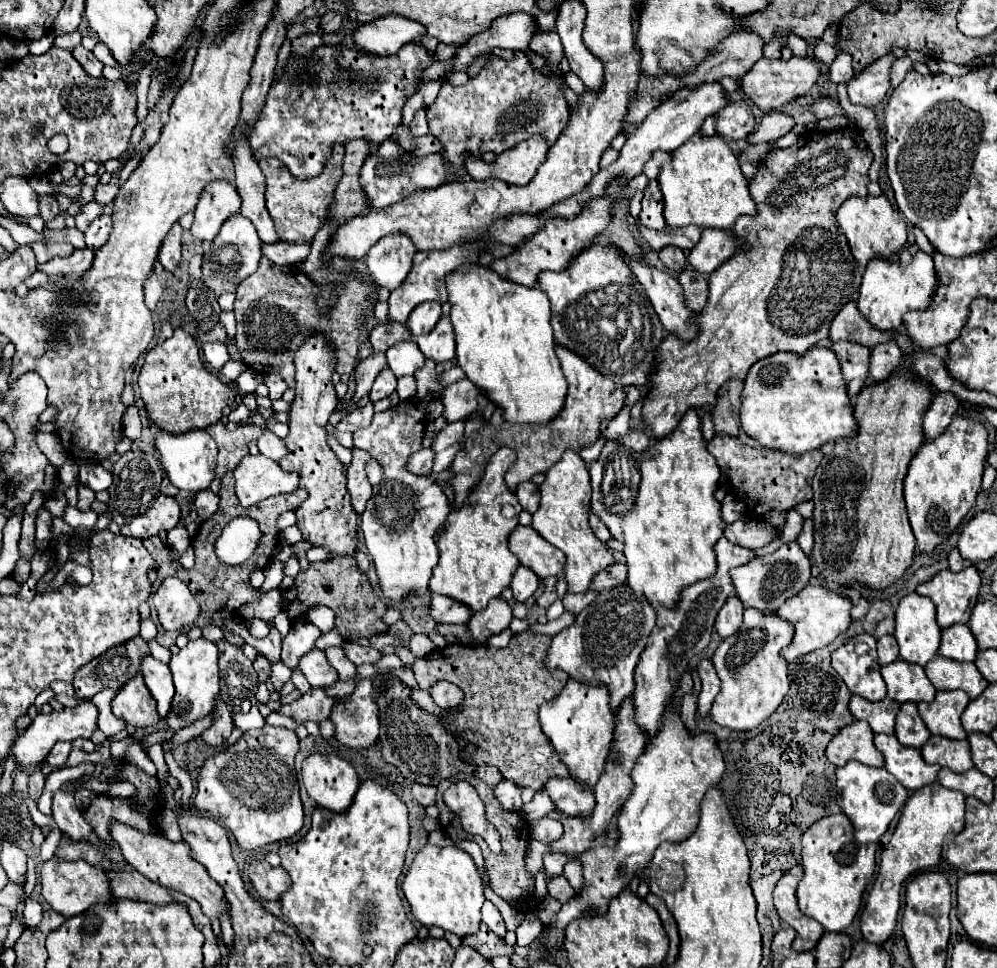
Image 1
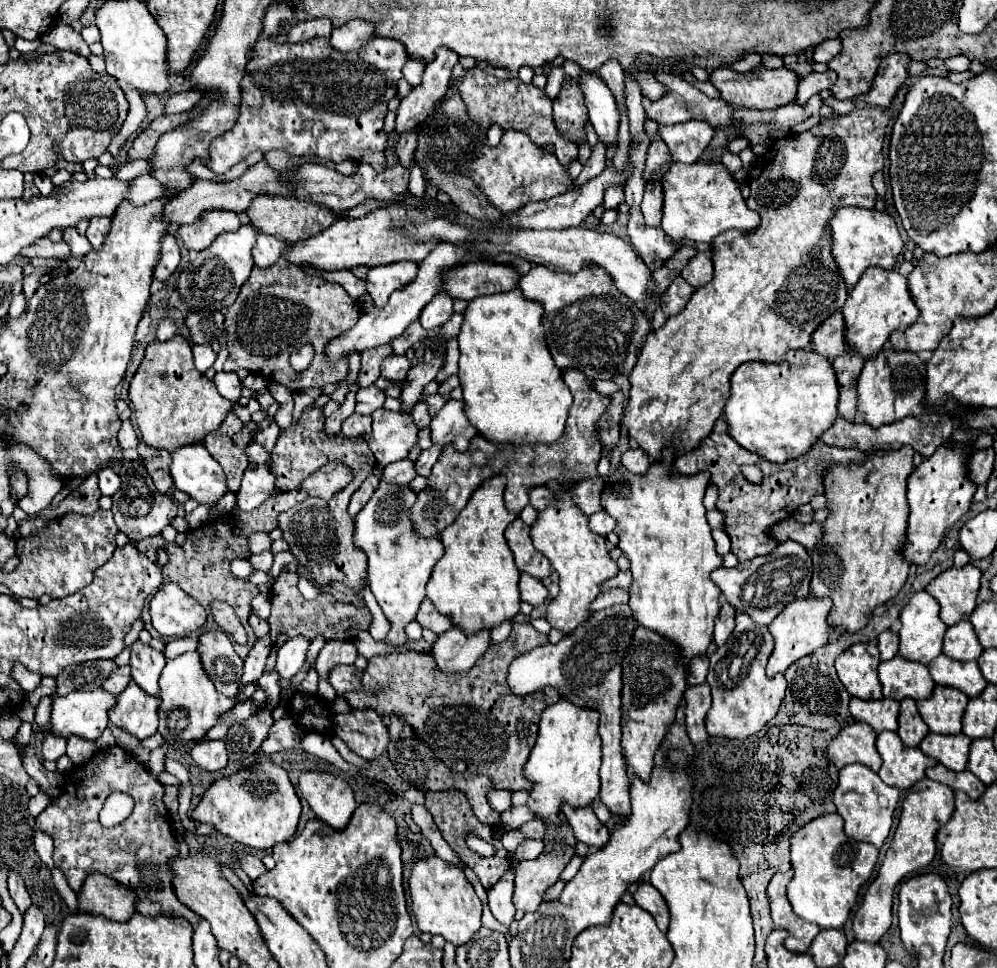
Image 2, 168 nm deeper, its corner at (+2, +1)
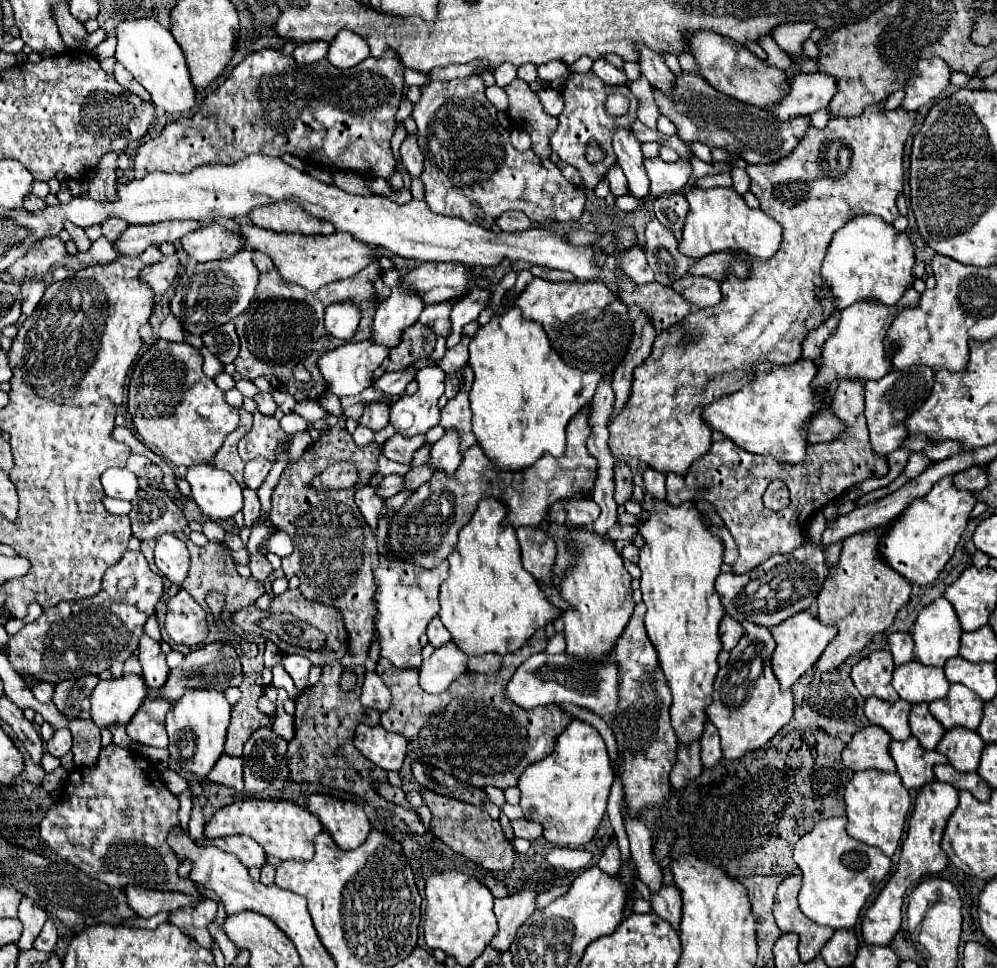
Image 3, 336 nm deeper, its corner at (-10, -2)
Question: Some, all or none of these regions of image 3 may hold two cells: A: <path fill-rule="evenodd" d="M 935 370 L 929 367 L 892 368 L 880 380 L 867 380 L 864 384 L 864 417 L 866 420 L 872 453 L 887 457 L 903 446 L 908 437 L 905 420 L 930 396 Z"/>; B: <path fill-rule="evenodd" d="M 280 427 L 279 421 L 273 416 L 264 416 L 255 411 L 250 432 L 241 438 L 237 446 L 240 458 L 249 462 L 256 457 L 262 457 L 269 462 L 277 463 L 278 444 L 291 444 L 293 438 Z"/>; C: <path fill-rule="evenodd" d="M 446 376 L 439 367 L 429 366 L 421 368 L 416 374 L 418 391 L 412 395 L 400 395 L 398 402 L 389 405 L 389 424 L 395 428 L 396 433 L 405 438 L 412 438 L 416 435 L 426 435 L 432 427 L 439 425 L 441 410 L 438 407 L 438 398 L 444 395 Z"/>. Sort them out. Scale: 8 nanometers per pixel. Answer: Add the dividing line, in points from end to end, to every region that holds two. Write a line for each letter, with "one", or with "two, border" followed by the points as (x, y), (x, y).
A: one
B: one
C: one

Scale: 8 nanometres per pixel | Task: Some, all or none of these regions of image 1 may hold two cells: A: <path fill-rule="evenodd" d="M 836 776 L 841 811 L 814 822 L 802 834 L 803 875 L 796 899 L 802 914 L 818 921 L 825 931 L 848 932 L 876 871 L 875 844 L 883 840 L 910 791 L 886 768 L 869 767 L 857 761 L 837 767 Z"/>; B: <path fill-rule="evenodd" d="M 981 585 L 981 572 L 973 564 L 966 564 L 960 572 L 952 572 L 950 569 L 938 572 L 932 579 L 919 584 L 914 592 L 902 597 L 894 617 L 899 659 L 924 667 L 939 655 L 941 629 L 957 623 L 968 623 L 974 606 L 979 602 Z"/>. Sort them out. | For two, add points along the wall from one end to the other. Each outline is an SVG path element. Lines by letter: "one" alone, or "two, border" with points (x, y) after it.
A: two, border (840, 811), (848, 818), (852, 826), (853, 835), (858, 841), (875, 843)
B: two, border (914, 591), (925, 595), (933, 603), (936, 611), (936, 622), (941, 628)

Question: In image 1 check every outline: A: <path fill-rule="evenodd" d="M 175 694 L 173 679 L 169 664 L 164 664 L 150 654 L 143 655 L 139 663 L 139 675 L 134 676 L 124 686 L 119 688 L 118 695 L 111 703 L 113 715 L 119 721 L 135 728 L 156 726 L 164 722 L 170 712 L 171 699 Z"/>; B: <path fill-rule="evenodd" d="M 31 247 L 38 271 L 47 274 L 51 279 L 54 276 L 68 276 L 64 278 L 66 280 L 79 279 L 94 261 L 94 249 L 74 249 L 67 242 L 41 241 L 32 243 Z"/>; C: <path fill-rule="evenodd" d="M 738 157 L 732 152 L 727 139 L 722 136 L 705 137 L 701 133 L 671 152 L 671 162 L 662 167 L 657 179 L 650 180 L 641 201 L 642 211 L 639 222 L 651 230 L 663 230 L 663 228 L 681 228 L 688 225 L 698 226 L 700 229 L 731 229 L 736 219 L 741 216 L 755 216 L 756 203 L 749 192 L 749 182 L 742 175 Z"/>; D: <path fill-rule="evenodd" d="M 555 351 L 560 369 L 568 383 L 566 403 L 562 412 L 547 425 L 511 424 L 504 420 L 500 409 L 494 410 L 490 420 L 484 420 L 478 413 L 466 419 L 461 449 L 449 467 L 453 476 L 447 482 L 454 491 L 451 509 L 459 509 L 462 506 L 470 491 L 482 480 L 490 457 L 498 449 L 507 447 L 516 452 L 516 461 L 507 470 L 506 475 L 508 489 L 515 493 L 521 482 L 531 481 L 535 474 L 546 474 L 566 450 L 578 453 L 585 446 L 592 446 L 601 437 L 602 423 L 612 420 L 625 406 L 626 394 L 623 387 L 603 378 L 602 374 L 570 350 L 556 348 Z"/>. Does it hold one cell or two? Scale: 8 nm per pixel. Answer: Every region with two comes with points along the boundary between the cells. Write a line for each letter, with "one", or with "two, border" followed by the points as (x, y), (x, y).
A: two, border (140, 675), (142, 682), (156, 703), (157, 713), (163, 719)
B: two, border (74, 251), (66, 256), (57, 255), (37, 264)
C: two, border (657, 179), (662, 194), (662, 213), (667, 227)
D: one

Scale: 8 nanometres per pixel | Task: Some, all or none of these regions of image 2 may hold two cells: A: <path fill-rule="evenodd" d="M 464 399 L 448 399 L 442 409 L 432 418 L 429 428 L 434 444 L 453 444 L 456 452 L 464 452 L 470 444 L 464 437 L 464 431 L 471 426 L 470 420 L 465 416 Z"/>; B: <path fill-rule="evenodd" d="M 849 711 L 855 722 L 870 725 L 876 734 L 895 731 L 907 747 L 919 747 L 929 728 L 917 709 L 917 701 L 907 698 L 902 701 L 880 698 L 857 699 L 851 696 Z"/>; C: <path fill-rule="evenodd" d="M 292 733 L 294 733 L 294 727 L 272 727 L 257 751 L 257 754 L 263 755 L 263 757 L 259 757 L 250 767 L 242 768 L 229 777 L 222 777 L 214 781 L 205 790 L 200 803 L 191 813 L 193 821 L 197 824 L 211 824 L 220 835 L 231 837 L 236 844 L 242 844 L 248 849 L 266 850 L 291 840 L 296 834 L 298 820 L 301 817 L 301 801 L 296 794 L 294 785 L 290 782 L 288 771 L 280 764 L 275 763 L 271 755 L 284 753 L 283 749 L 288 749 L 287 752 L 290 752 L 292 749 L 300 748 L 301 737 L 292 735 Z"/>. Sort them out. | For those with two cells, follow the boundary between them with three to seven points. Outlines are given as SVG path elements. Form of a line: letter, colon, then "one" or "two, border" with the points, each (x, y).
A: one
B: two, border (899, 701), (897, 716), (897, 731)
C: one

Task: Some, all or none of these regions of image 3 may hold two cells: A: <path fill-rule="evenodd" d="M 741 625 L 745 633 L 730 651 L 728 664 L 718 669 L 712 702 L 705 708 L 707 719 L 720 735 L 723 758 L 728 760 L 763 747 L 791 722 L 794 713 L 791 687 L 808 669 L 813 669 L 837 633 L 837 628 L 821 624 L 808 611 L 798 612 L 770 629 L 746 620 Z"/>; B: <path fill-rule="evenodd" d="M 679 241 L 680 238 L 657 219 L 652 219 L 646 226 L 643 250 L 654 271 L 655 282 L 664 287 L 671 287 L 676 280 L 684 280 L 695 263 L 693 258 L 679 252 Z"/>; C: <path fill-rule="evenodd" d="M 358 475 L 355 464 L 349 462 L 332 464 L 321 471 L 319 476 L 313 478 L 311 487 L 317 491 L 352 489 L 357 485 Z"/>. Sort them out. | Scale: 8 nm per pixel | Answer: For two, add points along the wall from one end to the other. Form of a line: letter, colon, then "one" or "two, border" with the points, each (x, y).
A: two, border (770, 629), (775, 644), (770, 667), (779, 686), (783, 690), (790, 689)
B: one
C: one

